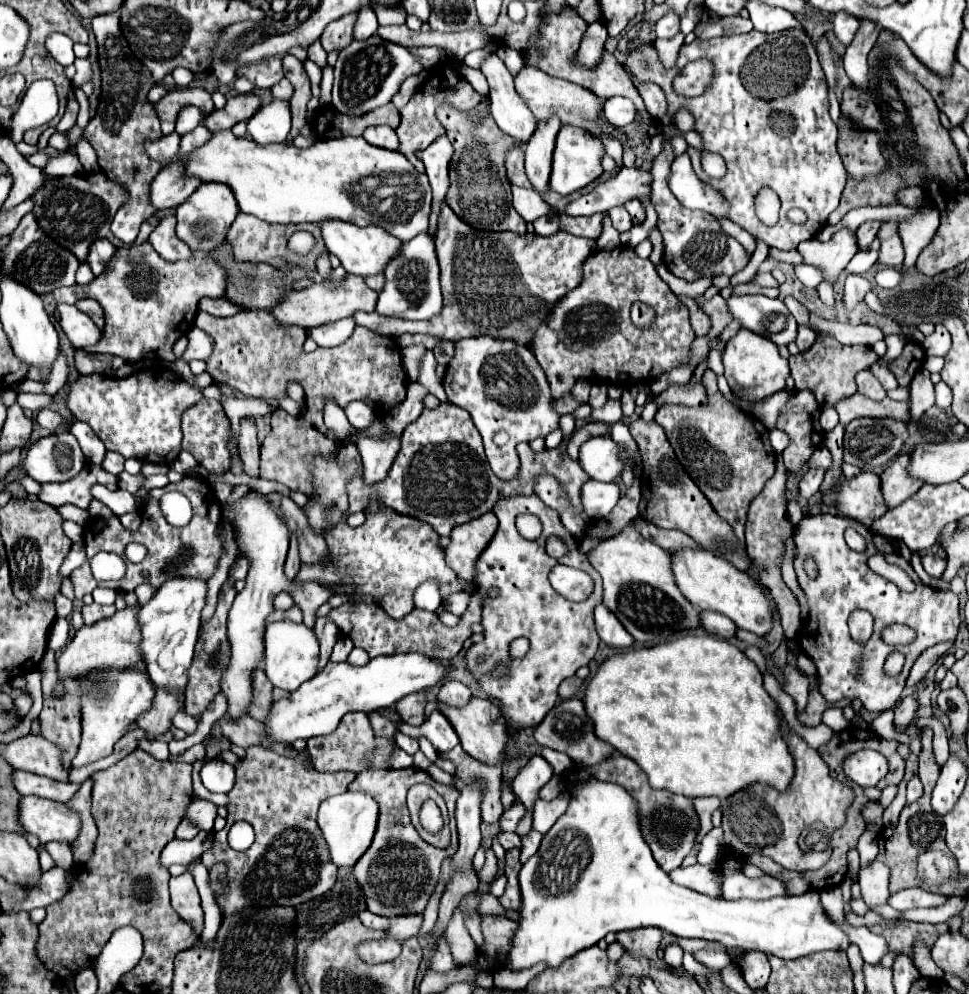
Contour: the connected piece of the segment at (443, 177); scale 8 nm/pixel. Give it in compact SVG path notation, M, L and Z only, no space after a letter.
M447 136L437 138L427 150L423 150L421 160L427 168L427 176L433 188L433 204L431 204L431 216L429 216L429 228L427 234L435 236L437 232L437 218L441 204L445 200L445 194L449 190L449 162L453 158L453 146Z

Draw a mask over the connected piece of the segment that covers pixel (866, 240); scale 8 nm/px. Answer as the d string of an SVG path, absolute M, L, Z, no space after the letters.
M877 220L863 222L863 224L857 228L855 236L857 236L857 242L859 242L859 248L861 248L861 250L867 250L867 248L869 248L869 244L871 244L871 242L875 240L875 236L877 236L877 230L879 230L879 222L877 222Z

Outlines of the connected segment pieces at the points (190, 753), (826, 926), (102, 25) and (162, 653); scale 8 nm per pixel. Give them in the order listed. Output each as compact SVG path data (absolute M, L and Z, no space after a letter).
M197 744L197 746L191 746L185 754L181 756L169 756L169 762L197 762L197 760L203 760L205 758L205 746L203 744Z
M597 778L579 780L571 788L571 802L567 812L553 824L553 828L543 836L541 846L519 872L523 906L519 910L519 930L511 942L511 956L507 956L509 970L525 970L537 962L547 962L551 968L559 966L565 958L571 958L579 950L595 946L607 932L635 930L645 926L657 926L679 938L701 938L709 942L719 942L727 950L741 948L745 952L757 950L783 960L793 960L809 956L821 950L847 950L851 944L823 912L819 902L819 892L807 892L789 898L769 898L769 900L725 900L699 894L695 890L675 884L667 872L655 862L649 844L641 834L639 806L635 798L627 794L617 784L601 782Z
M119 12L101 14L91 20L93 34L97 38L99 48L99 66L101 66L101 94L97 114L89 120L85 128L85 140L93 146L99 158L99 168L115 182L127 188L129 202L117 210L115 216L135 216L135 238L139 234L139 226L151 218L157 208L151 206L149 200L149 184L161 166L151 160L145 152L147 140L159 140L161 126L155 114L155 106L147 100L149 90L155 86L151 72L133 56L119 22Z
M169 578L157 594L141 606L139 612L139 626L143 632L141 638L141 652L147 664L147 672L151 682L157 688L165 688L171 694L185 696L187 686L187 670L191 666L193 648L197 642L199 626L201 626L201 610L207 596L207 580L201 578Z

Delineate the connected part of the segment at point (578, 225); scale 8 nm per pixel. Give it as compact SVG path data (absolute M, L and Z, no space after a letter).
M559 214L559 228L573 234L573 236L597 240L601 236L601 220L603 220L603 214L577 216L577 218L567 216L567 214Z

